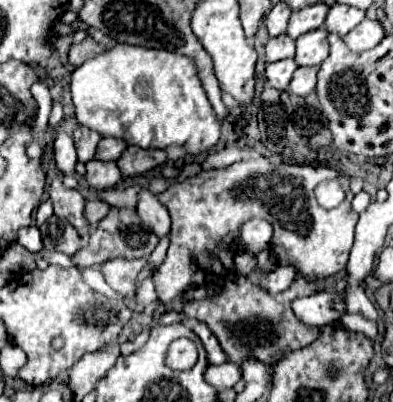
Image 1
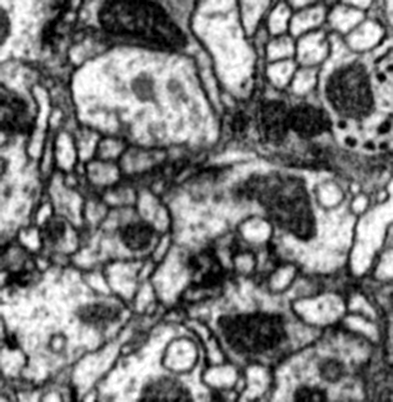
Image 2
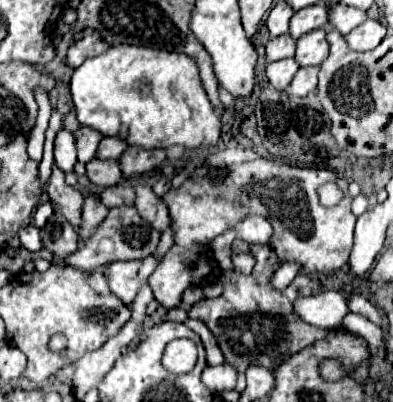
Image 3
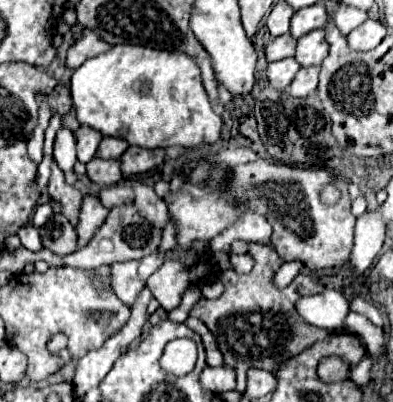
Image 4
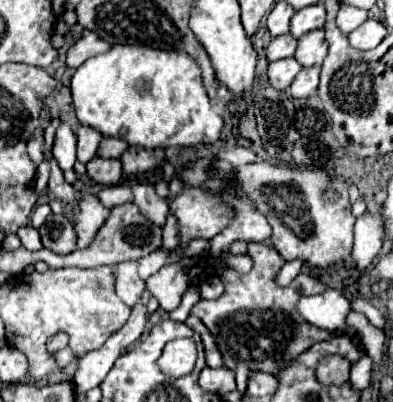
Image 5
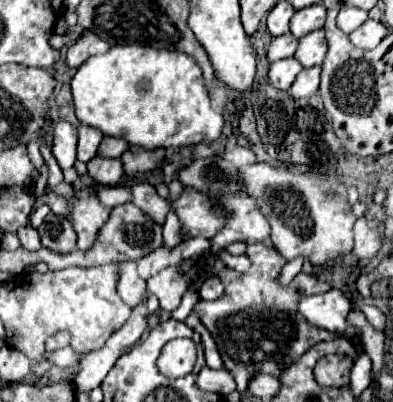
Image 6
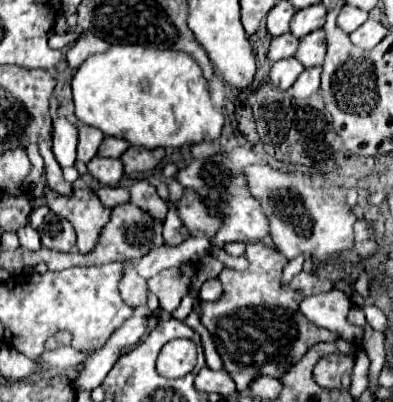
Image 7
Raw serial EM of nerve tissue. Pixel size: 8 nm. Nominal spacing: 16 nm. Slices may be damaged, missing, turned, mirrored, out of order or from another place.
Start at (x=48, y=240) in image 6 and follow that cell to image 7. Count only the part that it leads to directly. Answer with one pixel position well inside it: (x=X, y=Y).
(x=57, y=234)

